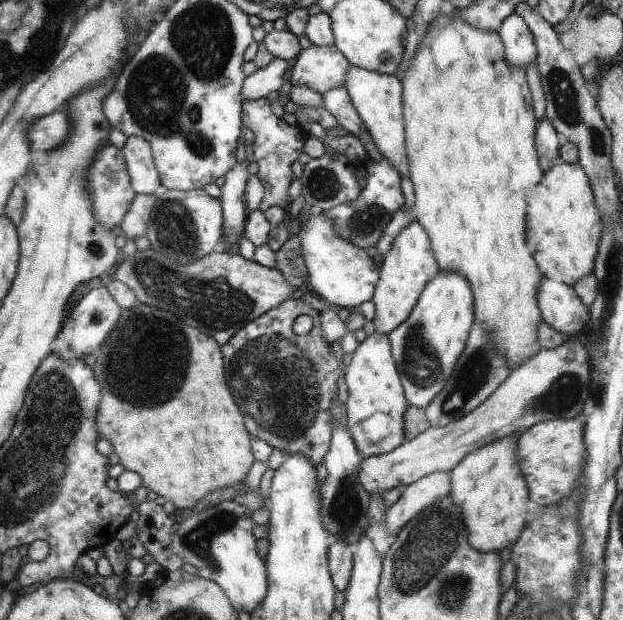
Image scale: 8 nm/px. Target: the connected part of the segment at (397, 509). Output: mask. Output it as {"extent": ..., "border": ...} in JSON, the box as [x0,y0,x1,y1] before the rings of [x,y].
{"extent":[385,471,452,534],"border":[[[449,471],[435,472],[407,485],[397,502],[387,507],[385,517],[387,534],[395,534],[431,504],[449,496],[449,488],[452,488],[452,485]]]}

